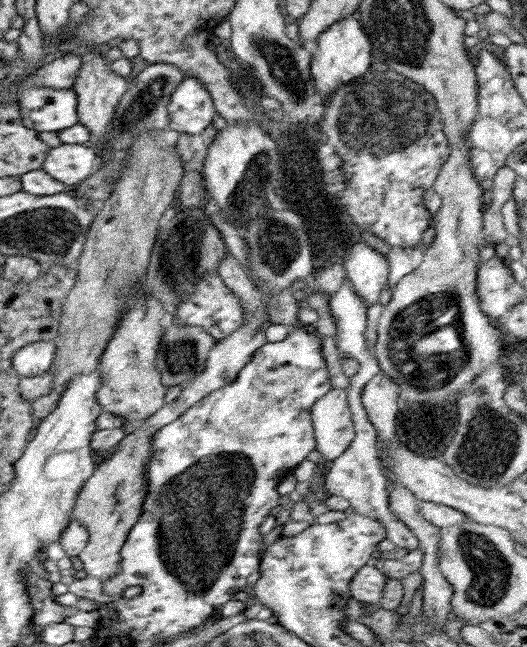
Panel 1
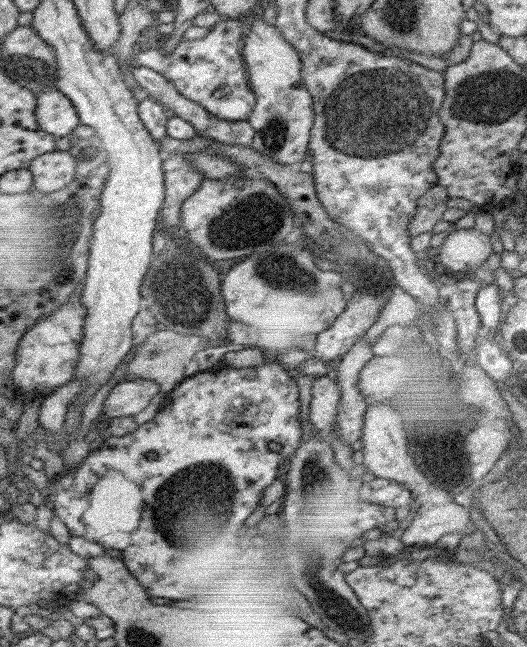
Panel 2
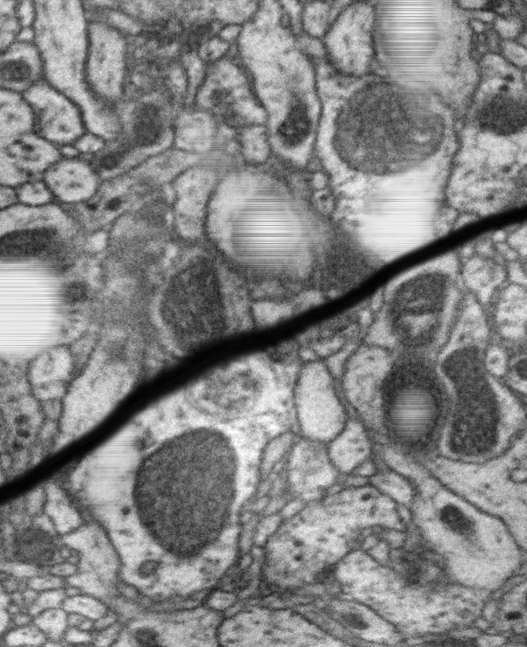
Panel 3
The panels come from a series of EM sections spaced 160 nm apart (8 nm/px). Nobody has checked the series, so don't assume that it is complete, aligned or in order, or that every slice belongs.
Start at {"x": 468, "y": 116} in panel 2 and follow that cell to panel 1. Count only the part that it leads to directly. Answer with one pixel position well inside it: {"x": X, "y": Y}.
{"x": 504, "y": 120}

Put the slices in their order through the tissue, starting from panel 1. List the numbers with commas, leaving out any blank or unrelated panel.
1, 3, 2

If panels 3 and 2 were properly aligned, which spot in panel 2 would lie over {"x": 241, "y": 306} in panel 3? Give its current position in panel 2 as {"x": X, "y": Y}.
{"x": 224, "y": 278}

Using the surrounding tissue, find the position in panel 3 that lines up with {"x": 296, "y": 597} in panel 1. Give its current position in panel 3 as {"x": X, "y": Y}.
{"x": 289, "y": 585}

